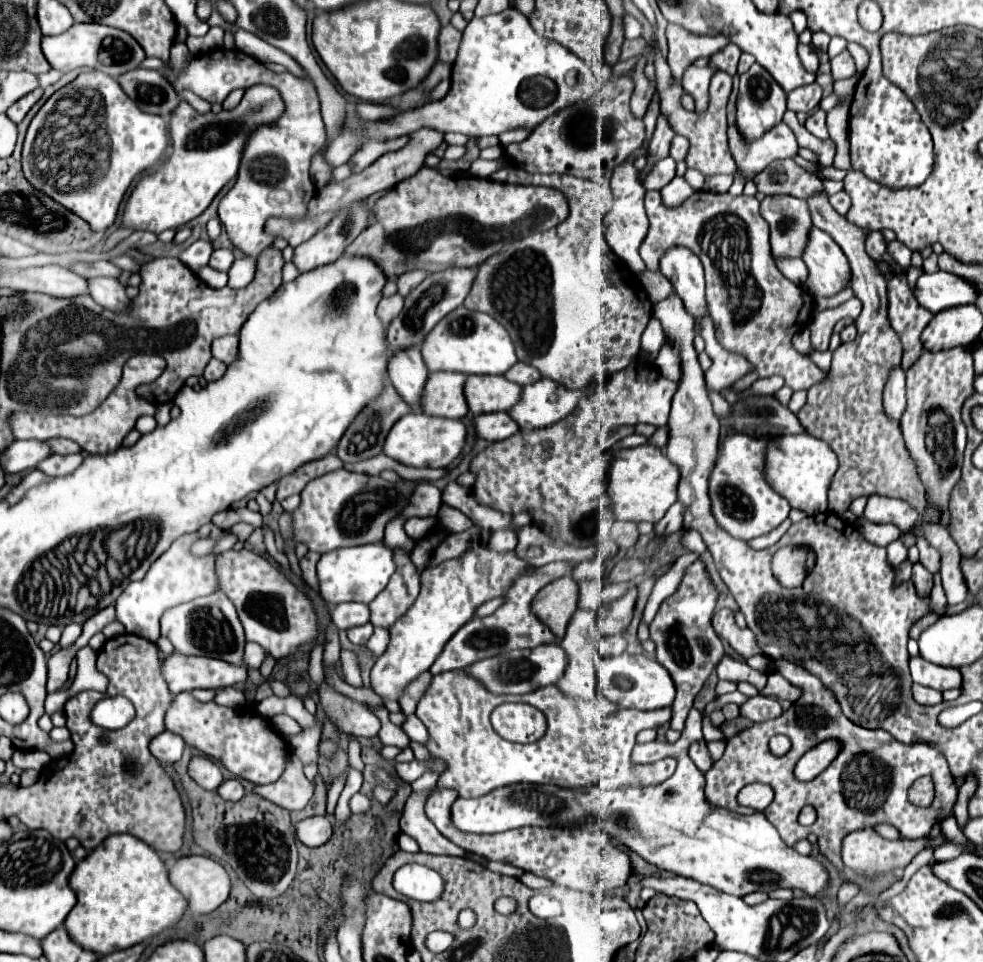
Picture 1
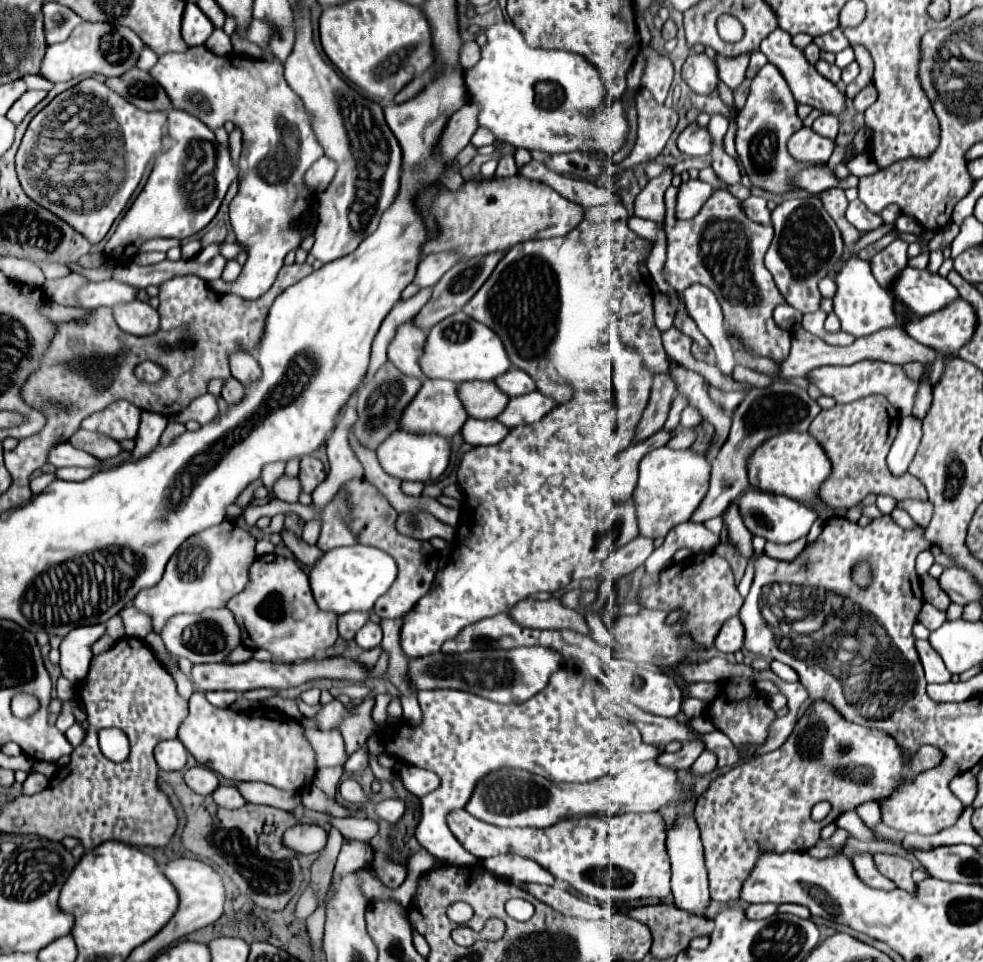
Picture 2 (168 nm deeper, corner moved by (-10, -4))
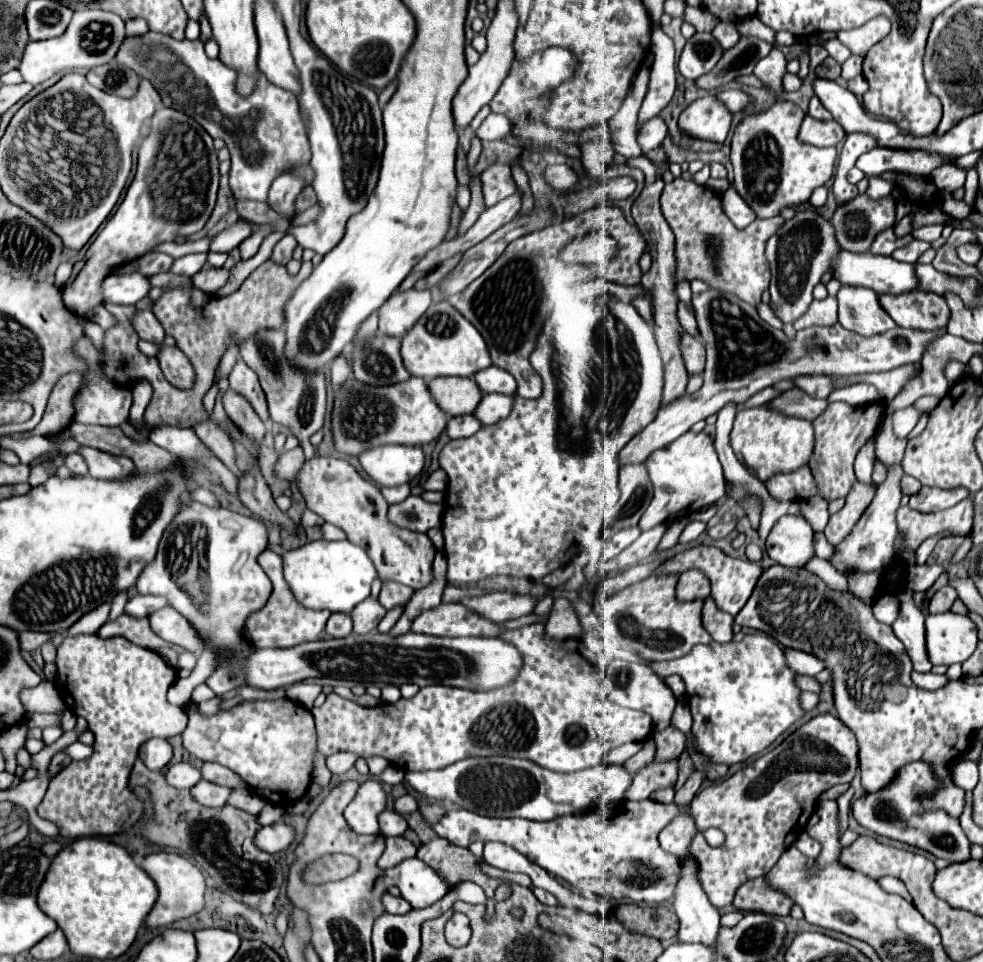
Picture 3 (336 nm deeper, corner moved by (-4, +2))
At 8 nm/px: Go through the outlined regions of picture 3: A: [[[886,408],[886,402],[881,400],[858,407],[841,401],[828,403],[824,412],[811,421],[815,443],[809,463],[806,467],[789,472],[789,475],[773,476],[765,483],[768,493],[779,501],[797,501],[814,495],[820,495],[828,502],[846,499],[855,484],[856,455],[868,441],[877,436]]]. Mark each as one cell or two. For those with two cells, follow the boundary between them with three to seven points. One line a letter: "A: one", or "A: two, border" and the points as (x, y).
A: two, border (807, 464), (813, 479), (817, 494)

